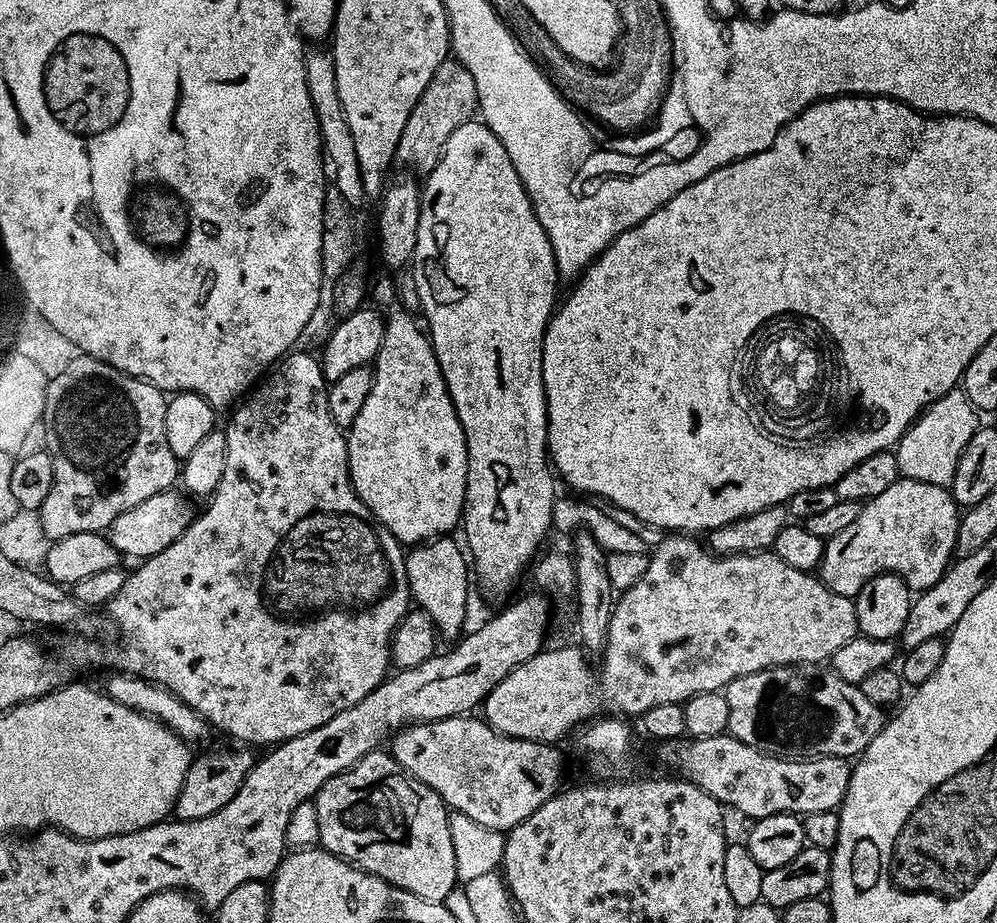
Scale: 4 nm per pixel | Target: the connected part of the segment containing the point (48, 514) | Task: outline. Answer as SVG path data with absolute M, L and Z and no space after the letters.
M77 354L62 374L48 381L48 404L56 404L56 436L60 439L60 453L54 456L54 486L50 486L50 494L46 494L46 502L38 510L42 527L50 541L61 540L70 534L82 534L83 532L104 532L112 527L115 520L123 512L146 502L146 498L154 498L154 494L167 492L177 483L182 468L178 463L178 457L174 450L170 450L170 442L166 442L166 396L160 389L149 384L147 380L139 380L136 376L128 376L118 371L114 366L102 362L93 356Z

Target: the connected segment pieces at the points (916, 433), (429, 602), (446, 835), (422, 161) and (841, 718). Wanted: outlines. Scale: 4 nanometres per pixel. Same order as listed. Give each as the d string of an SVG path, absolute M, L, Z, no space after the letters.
M963 390L948 392L935 400L929 408L925 408L894 445L901 477L905 480L951 485L958 470L958 458L962 458L966 442L970 442L972 433L978 427L976 416L978 417L978 410Z
M437 538L413 547L404 558L408 591L415 607L430 614L437 633L448 642L455 641L465 631L464 619L468 616L470 560L465 549L461 545L460 548L452 538Z
M377 750L367 752L353 768L348 768L342 774L330 778L330 782L326 782L317 790L314 797L315 804L316 835L319 847L323 848L324 851L333 852L336 856L340 856L348 861L349 864L355 864L362 871L374 874L378 878L382 878L386 882L390 882L410 894L418 894L418 898L444 902L449 894L452 893L453 888L457 887L458 879L455 872L454 847L450 838L450 822L448 821L450 809L448 805L445 804L444 799L438 793L430 790L430 786L418 782L418 778L411 776L387 751Z
M455 58L442 61L438 70L434 70L434 78L430 78L426 90L422 90L422 98L418 98L414 110L410 110L410 118L406 118L406 130L402 130L396 160L416 174L432 172L450 134L454 134L458 126L469 123L477 115L479 106L478 86L474 86L470 70Z
M784 664L766 670L758 670L754 674L746 674L734 678L723 689L726 706L730 706L730 722L728 732L738 738L738 742L746 742L746 746L754 746L773 756L785 758L811 758L813 756L859 757L861 752L870 746L870 742L883 730L886 723L885 709L881 705L870 702L858 684L842 682L831 667L820 664Z

